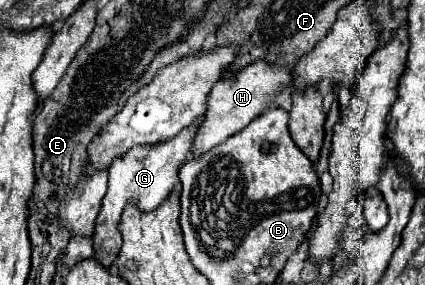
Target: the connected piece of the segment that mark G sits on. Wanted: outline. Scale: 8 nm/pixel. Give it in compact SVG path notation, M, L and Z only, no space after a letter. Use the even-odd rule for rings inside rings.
M200 123L192 125L190 129L180 131L176 139L170 139L168 143L156 143L156 147L136 147L136 151L128 151L124 159L114 159L110 165L110 179L108 179L108 193L102 201L102 211L96 221L94 229L94 257L104 265L110 267L114 259L120 253L120 229L118 221L128 201L134 201L142 211L156 209L172 191L174 183L178 181L178 169L188 161L188 151L192 147L192 135L196 135L196 127Z

